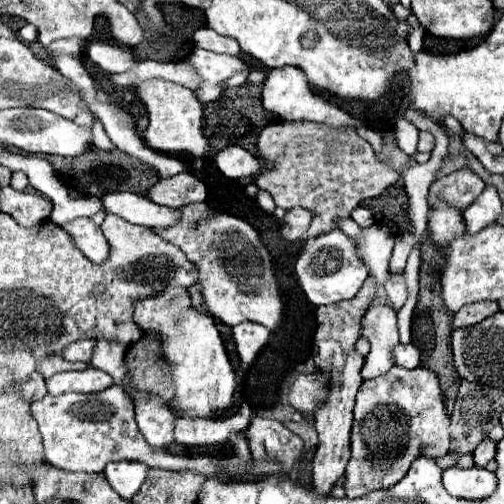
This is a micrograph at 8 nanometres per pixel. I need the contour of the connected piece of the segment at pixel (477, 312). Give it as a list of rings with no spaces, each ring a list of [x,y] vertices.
[[[480,301],[474,305],[466,305],[454,315],[454,327],[474,325],[474,323],[494,315],[496,311],[498,311],[498,303],[494,303],[494,301]]]

